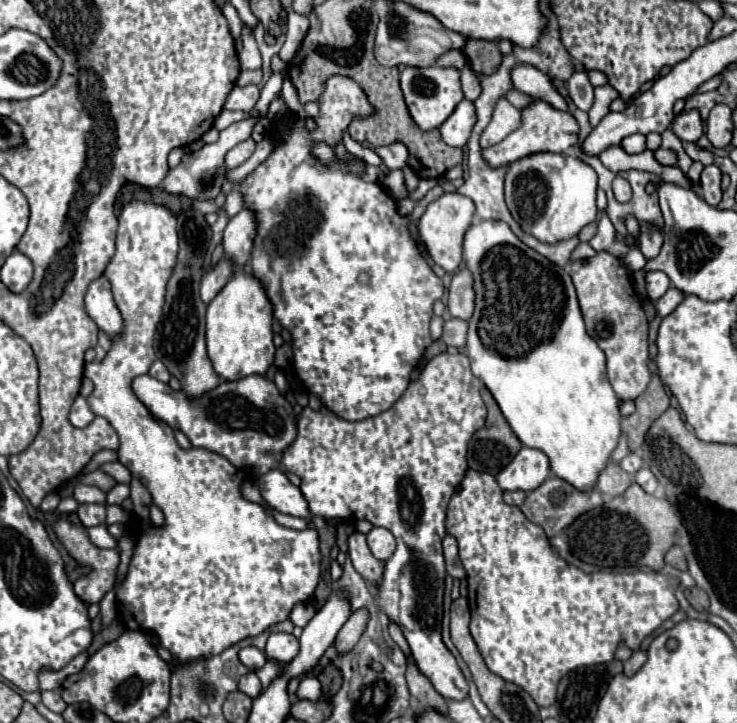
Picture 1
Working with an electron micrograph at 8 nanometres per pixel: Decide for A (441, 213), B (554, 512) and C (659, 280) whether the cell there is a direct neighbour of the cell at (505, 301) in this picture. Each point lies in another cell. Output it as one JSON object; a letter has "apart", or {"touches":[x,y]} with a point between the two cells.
{"A":{"touches":[462,245]},"B":{"touches":[572,485]},"C":"apart"}

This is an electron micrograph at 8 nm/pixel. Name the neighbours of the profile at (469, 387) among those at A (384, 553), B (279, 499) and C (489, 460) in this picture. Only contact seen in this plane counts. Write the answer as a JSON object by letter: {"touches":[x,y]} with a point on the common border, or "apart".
{"A":{"touches":[393,537]},"B":{"touches":[305,501]},"C":{"touches":[479,428]}}

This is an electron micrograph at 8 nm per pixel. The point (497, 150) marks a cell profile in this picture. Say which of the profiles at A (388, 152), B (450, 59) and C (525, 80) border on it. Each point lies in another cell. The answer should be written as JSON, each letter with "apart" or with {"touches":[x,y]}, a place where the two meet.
{"A":"apart","B":"apart","C":{"touches":[551,104]}}

